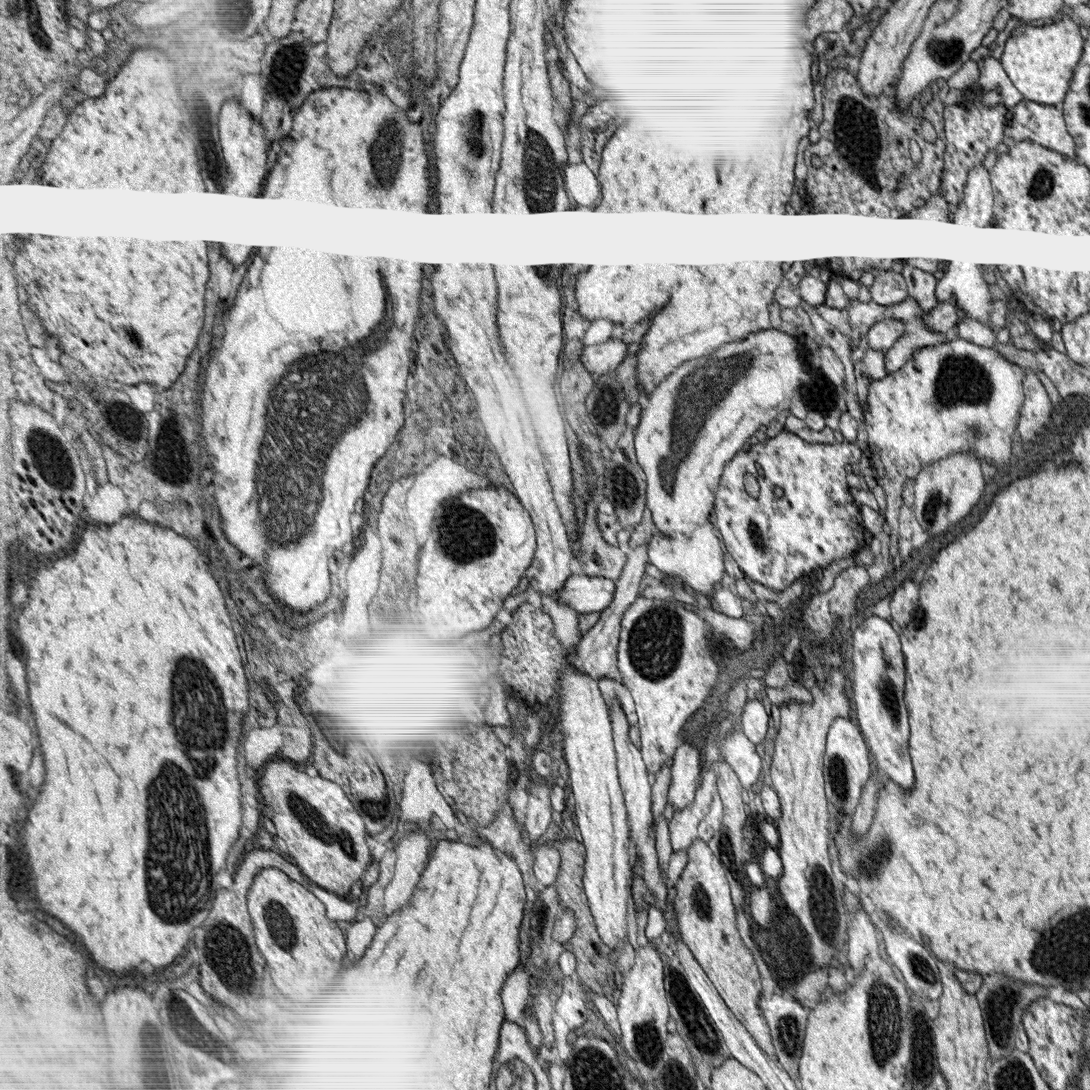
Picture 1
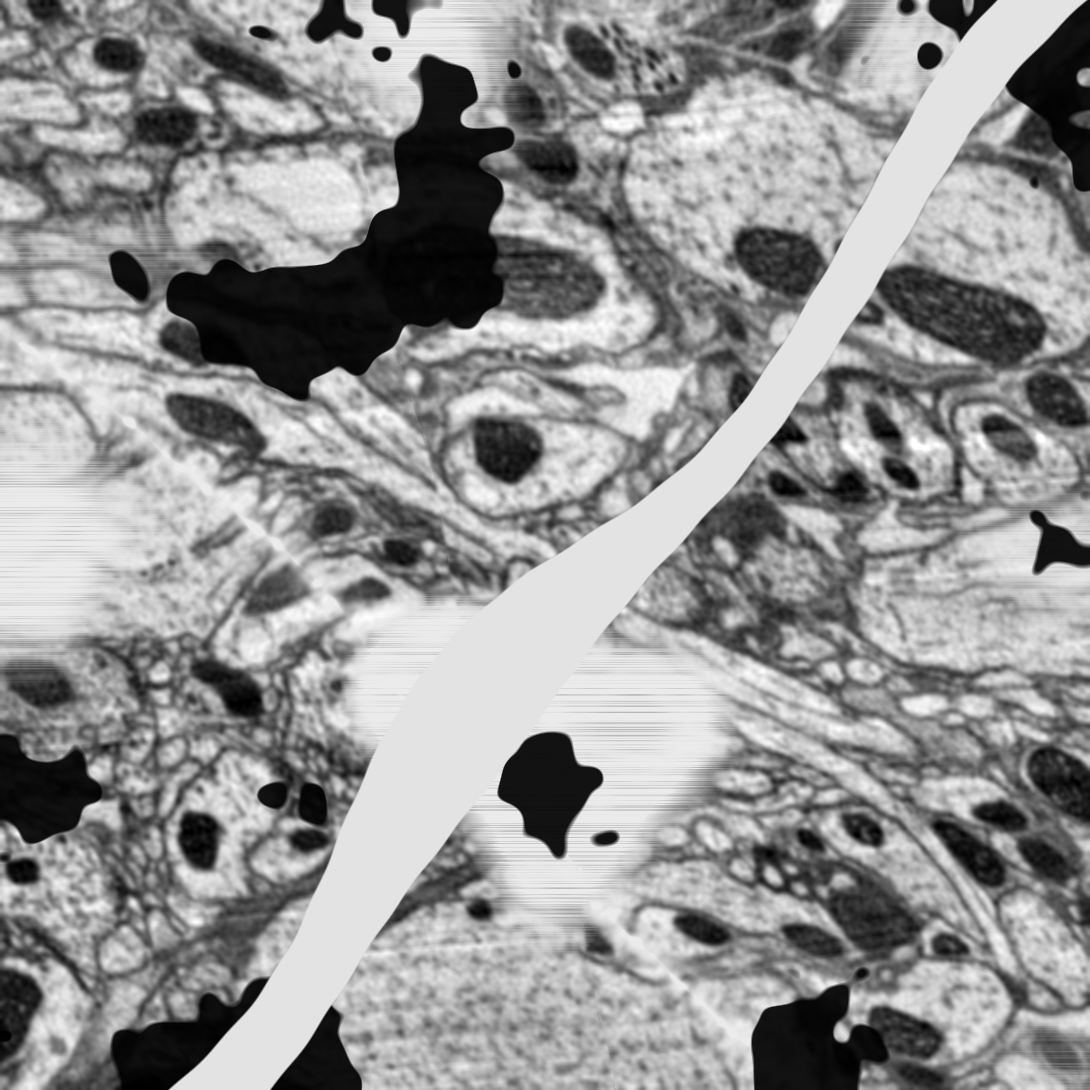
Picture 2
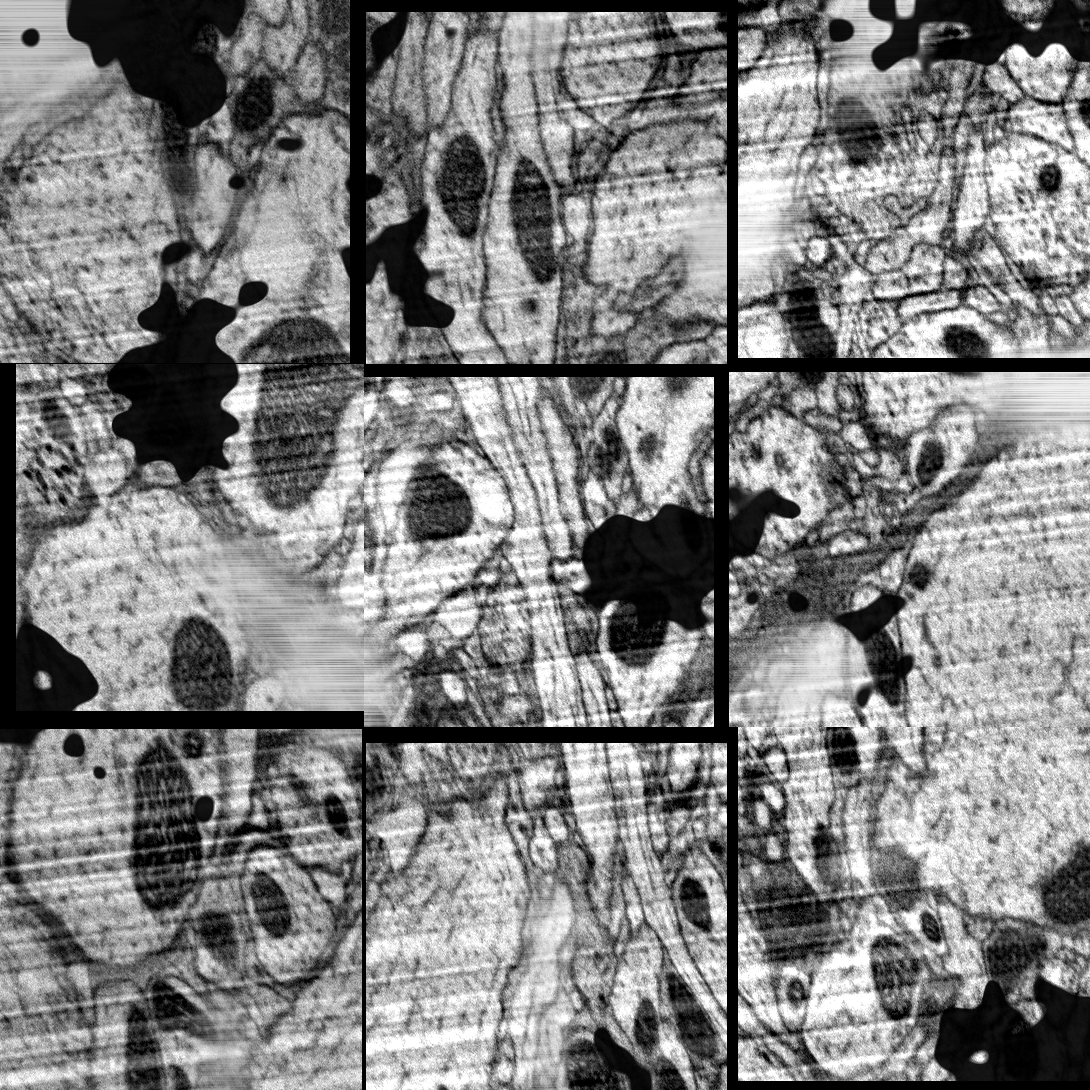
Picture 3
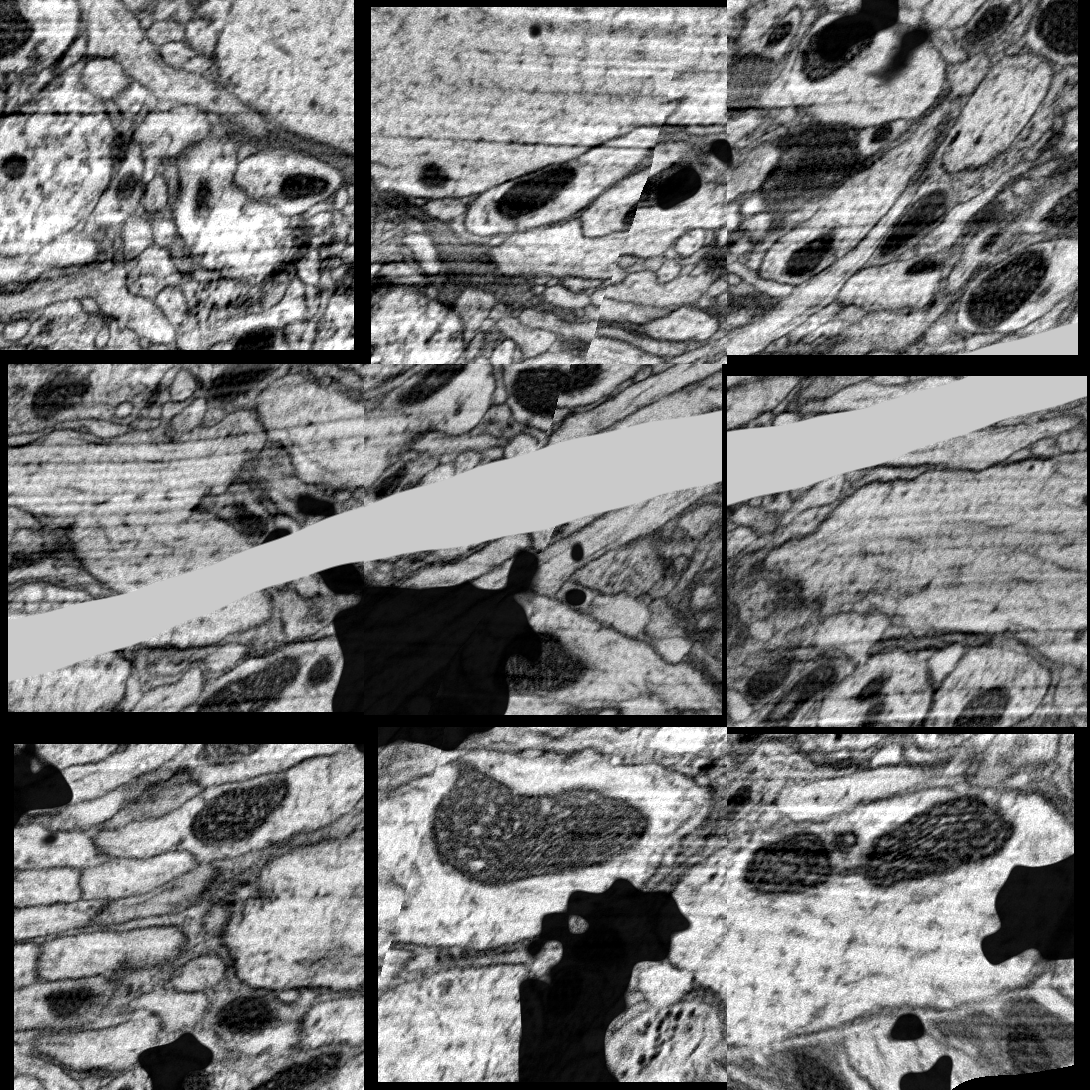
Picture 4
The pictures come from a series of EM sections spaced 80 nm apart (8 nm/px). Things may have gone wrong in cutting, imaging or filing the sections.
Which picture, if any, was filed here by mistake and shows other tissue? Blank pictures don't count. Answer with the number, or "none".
none

